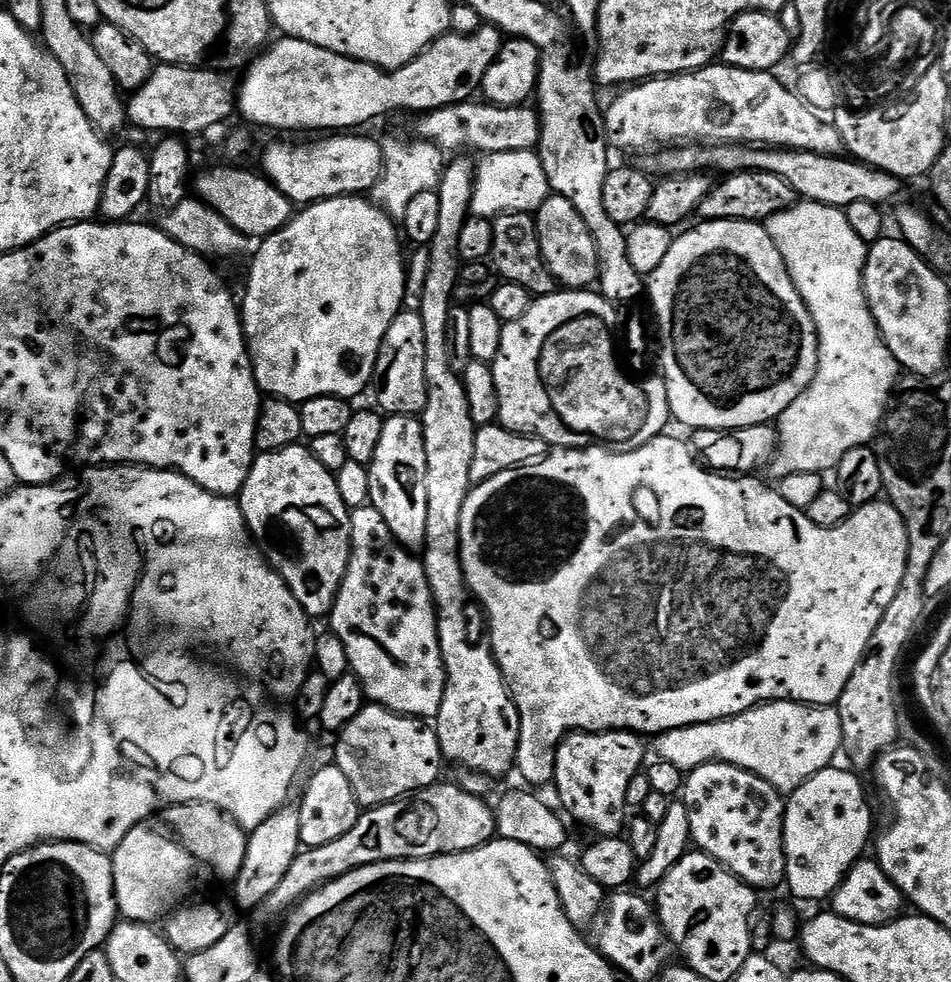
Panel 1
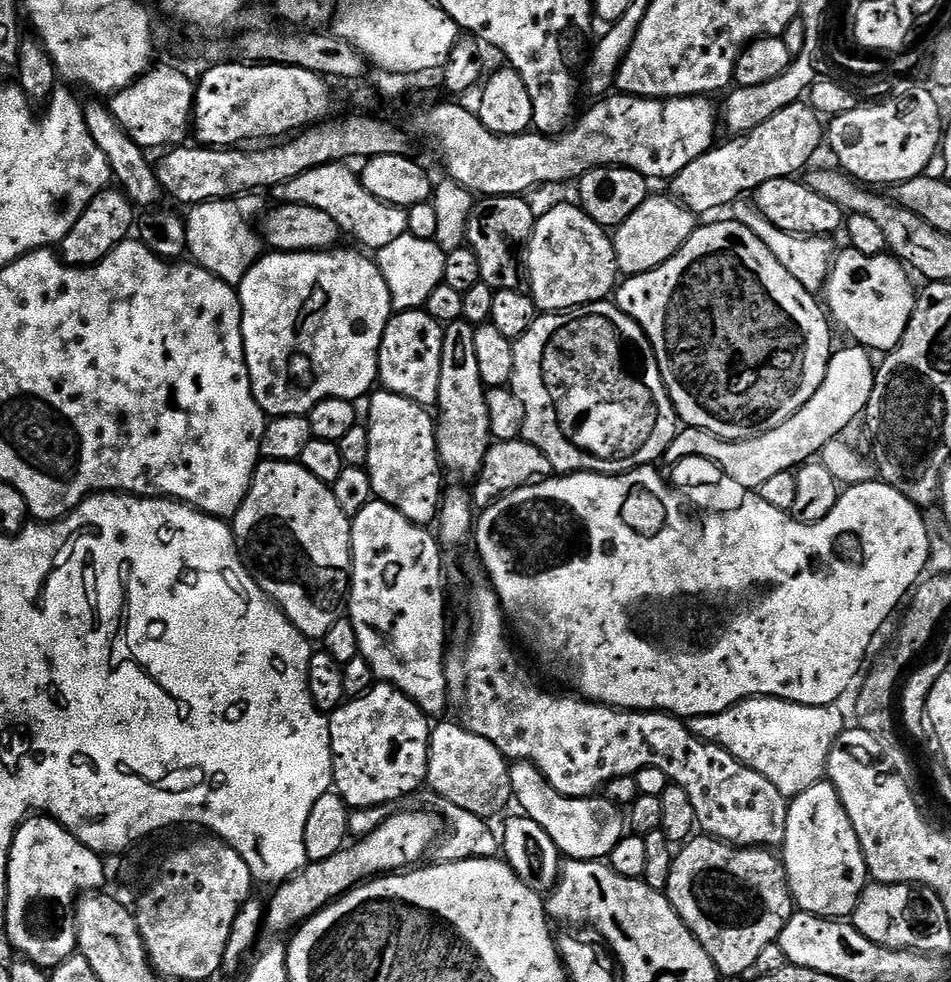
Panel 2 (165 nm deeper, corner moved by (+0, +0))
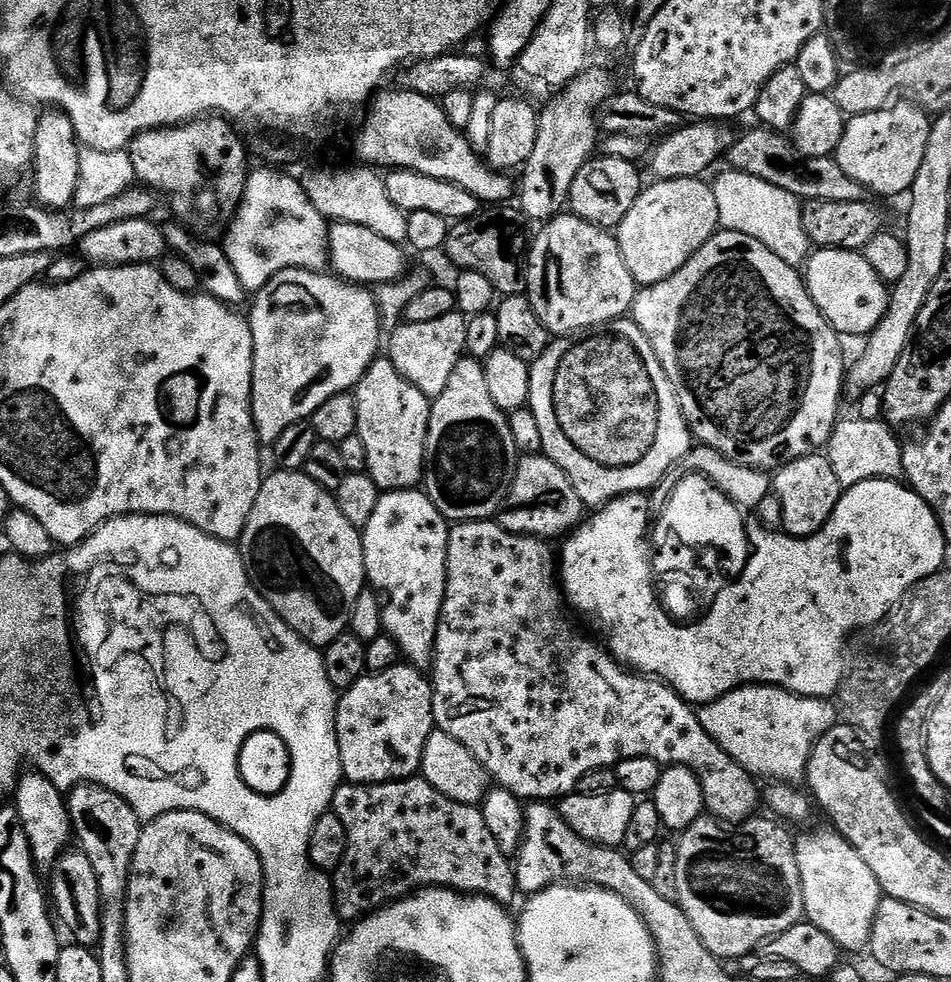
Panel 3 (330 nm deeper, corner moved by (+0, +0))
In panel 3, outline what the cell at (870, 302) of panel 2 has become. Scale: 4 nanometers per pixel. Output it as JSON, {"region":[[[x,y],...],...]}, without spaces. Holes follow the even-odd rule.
{"region":[[[816,248],[806,261],[807,268],[806,283],[810,298],[816,303],[820,313],[828,319],[828,325],[841,337],[867,337],[869,332],[876,329],[878,322],[882,322],[882,318],[888,309],[890,288],[882,278],[878,278],[878,274],[874,274],[870,262],[866,262],[866,258],[859,251],[851,252],[845,248]]]}

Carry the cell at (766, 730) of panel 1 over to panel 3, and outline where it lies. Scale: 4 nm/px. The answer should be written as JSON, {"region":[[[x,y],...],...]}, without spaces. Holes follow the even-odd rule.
{"region":[[[753,684],[727,692],[722,698],[703,705],[699,709],[700,725],[753,777],[765,776],[768,782],[800,782],[805,779],[812,748],[818,740],[835,728],[838,723],[838,708],[831,699],[818,696],[799,696],[785,688],[769,688],[767,684]]]}

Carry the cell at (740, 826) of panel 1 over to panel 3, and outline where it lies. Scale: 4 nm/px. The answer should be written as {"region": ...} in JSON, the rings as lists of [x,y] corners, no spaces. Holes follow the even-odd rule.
{"region":[[[470,520],[467,522],[456,522],[451,525],[448,533],[448,581],[446,582],[446,594],[442,602],[442,614],[438,622],[438,634],[436,635],[436,650],[432,653],[430,665],[430,679],[432,681],[432,709],[436,719],[436,728],[439,731],[450,734],[482,766],[488,771],[489,777],[499,787],[510,790],[515,796],[524,802],[552,802],[557,798],[563,798],[575,793],[582,774],[590,774],[590,770],[599,768],[615,768],[620,760],[626,758],[650,758],[656,760],[661,766],[681,764],[688,768],[698,778],[704,795],[704,807],[715,819],[730,824],[739,824],[742,820],[755,817],[756,807],[762,804],[762,792],[752,773],[738,766],[710,734],[700,725],[700,717],[697,709],[688,701],[677,696],[676,692],[668,687],[662,680],[643,674],[633,674],[625,669],[613,658],[611,652],[603,643],[595,644],[587,640],[574,625],[568,621],[568,616],[563,612],[566,608],[566,600],[558,587],[558,572],[554,567],[554,548],[552,552],[551,543],[535,536],[517,536],[515,532],[508,532],[499,522],[492,520]]]}

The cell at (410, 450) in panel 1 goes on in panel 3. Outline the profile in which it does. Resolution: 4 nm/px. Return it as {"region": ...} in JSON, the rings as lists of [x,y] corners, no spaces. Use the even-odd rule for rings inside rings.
{"region":[[[387,358],[373,360],[368,372],[362,377],[354,389],[358,406],[358,426],[356,435],[362,438],[362,446],[366,446],[367,473],[384,492],[397,492],[403,488],[416,488],[424,478],[424,447],[428,433],[428,419],[432,413],[429,397],[422,394],[398,370],[394,370],[392,361]]]}

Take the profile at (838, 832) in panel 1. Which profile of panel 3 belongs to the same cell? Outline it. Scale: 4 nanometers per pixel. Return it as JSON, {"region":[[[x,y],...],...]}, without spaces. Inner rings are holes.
{"region":[[[831,826],[797,835],[794,843],[807,923],[818,926],[822,934],[830,934],[845,953],[865,951],[874,926],[874,914],[878,914],[882,899],[878,878],[874,878],[870,866],[862,862],[858,850]]]}

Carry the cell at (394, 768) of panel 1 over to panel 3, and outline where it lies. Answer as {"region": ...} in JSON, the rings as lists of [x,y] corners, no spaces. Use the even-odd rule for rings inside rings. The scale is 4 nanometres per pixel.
{"region":[[[401,662],[385,672],[366,674],[354,682],[354,686],[343,689],[336,706],[336,733],[343,779],[350,784],[385,784],[417,775],[421,771],[426,742],[435,728],[432,681],[421,669]]]}

